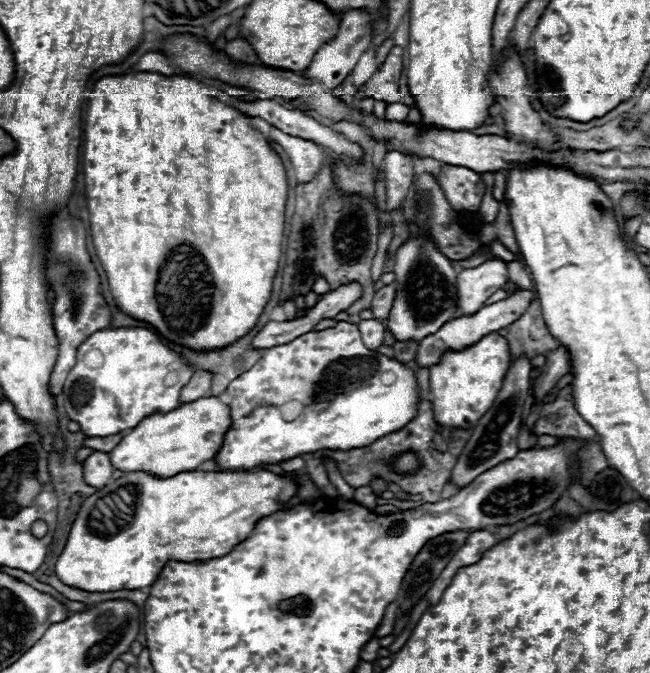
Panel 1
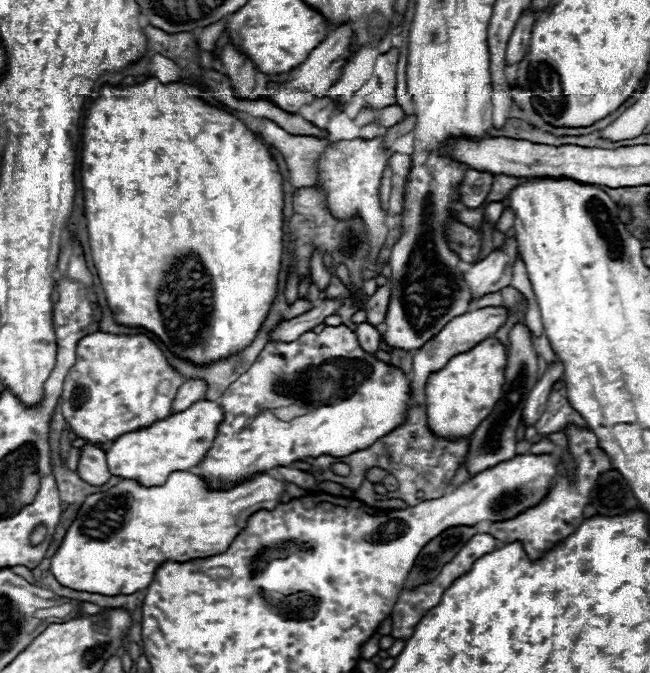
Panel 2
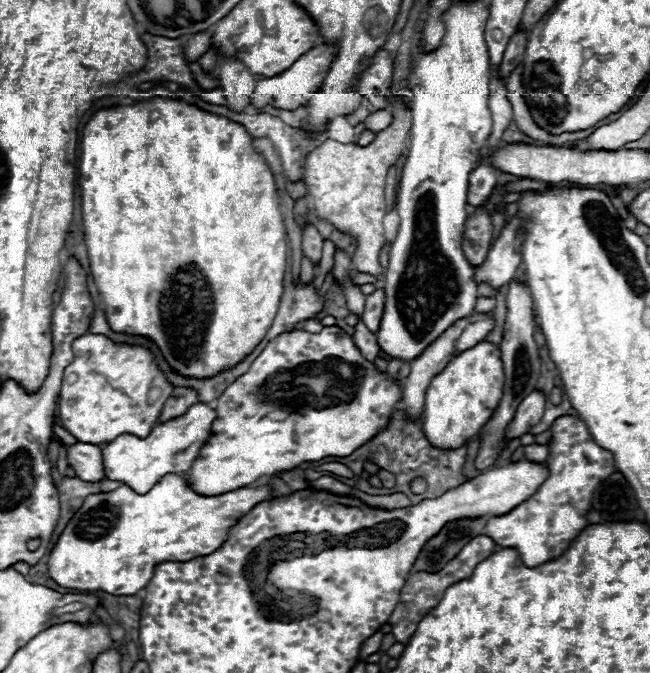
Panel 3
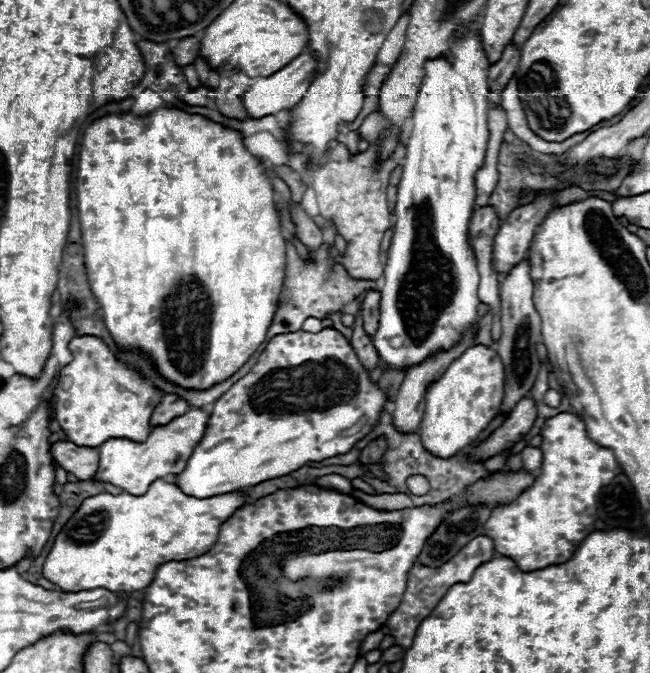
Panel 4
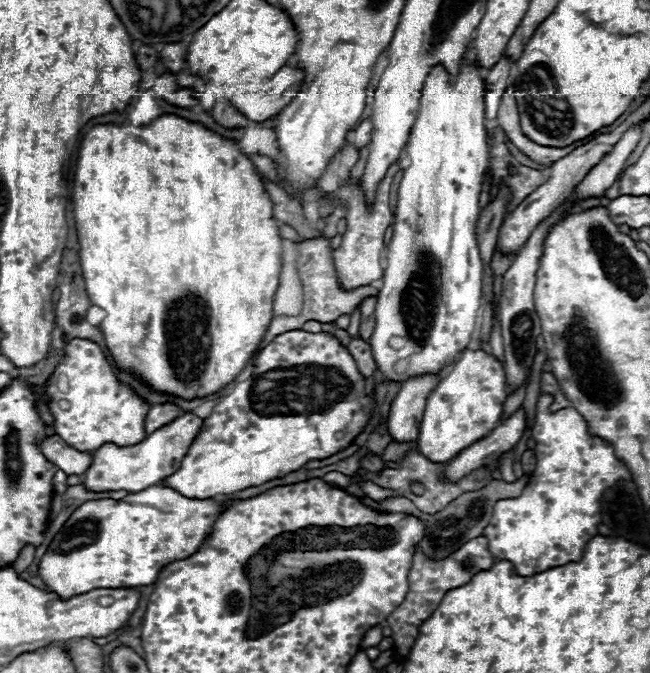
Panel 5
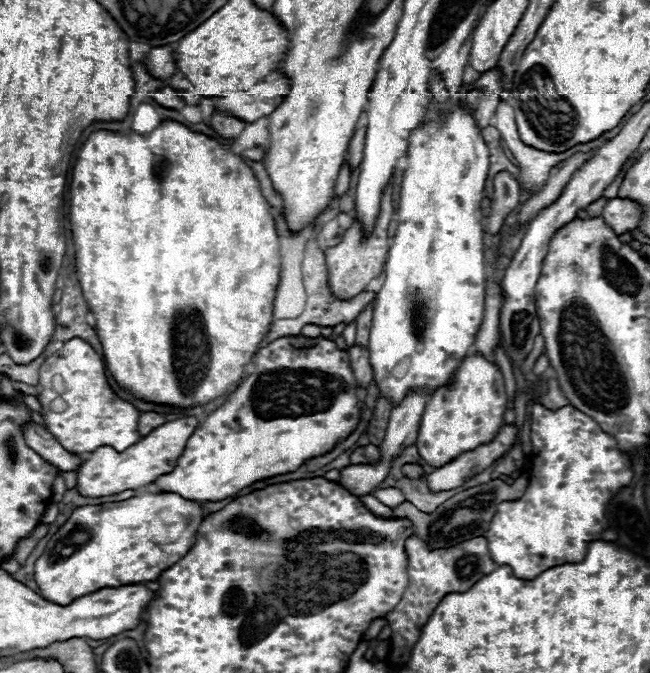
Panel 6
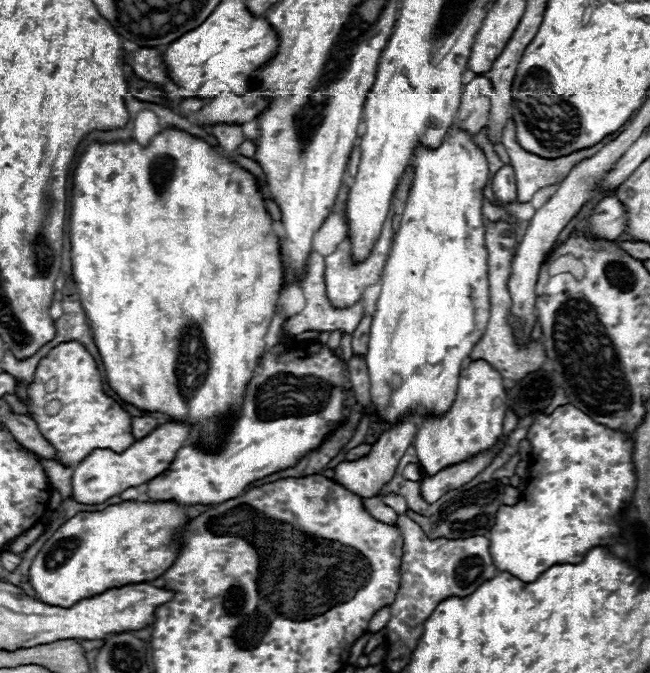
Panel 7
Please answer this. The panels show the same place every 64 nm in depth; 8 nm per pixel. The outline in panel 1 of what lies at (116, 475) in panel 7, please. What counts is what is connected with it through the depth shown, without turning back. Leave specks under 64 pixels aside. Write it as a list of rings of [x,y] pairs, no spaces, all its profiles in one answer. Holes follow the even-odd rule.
[[[216,396],[198,398],[196,402],[178,406],[168,414],[144,418],[134,430],[126,432],[116,448],[108,454],[114,470],[146,472],[156,478],[168,478],[182,470],[196,470],[200,464],[214,458],[222,446],[222,438],[230,428],[230,408]]]

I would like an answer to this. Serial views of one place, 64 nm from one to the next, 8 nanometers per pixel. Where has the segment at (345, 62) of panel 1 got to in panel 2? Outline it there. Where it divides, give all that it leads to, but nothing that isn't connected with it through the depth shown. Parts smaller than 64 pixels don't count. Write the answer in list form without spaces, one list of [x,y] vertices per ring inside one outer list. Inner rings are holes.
[[[340,26],[336,30],[332,30],[324,42],[320,42],[310,54],[308,58],[292,68],[286,76],[284,82],[278,82],[278,84],[268,84],[266,86],[266,96],[272,104],[276,104],[278,108],[286,110],[286,112],[298,112],[299,108],[303,105],[310,104],[316,94],[324,94],[328,92],[342,76],[342,66],[348,58],[348,42],[350,42],[350,36],[352,36],[352,30],[350,26]]]

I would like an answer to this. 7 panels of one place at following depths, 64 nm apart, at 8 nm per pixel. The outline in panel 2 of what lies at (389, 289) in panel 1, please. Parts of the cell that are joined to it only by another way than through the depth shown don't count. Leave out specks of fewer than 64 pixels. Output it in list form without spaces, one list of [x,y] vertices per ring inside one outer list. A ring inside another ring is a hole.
[[[380,286],[366,300],[366,322],[370,322],[372,326],[380,326],[384,322],[384,316],[386,316],[386,310],[388,310],[388,302],[390,302],[390,288],[388,286]]]

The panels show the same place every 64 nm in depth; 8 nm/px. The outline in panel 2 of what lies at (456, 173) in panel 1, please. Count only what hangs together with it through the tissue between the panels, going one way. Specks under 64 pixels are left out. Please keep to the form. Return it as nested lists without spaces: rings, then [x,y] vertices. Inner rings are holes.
[[[466,170],[462,188],[460,188],[460,202],[468,208],[478,208],[494,182],[494,174],[492,172],[480,172],[480,170]]]

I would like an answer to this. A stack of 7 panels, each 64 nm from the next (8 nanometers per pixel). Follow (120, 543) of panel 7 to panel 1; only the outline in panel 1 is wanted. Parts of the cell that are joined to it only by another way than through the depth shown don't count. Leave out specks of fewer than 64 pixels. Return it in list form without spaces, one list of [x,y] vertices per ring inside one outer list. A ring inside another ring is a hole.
[[[192,470],[192,472],[180,472],[180,474],[170,476],[170,478],[162,478],[162,480],[152,478],[152,476],[144,474],[144,472],[124,474],[122,478],[112,480],[110,484],[102,486],[96,494],[92,494],[90,498],[84,500],[84,504],[82,504],[82,508],[80,508],[80,512],[78,512],[78,516],[76,516],[72,528],[70,528],[66,546],[64,546],[62,554],[58,556],[58,560],[54,564],[54,572],[66,586],[80,588],[80,590],[86,590],[86,592],[116,592],[116,590],[122,590],[122,588],[140,590],[140,588],[152,586],[156,576],[164,568],[164,564],[170,562],[170,560],[192,562],[192,560],[208,560],[208,558],[218,558],[218,556],[228,554],[240,540],[248,538],[248,534],[252,532],[258,518],[274,514],[276,510],[280,510],[282,504],[288,502],[296,494],[296,490],[298,490],[298,486],[296,486],[296,482],[292,478],[284,478],[284,476],[266,472],[266,470],[256,470],[256,472],[198,472],[198,470]]]

